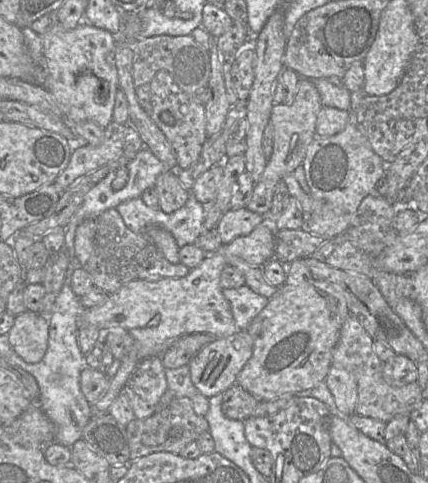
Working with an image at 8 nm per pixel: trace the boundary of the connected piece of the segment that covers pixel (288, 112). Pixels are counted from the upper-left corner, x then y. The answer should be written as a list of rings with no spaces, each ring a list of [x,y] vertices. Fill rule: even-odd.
[[[301,77],[297,92],[272,107],[269,124],[272,127],[273,151],[261,177],[255,182],[253,195],[246,209],[263,217],[269,212],[274,190],[281,180],[295,171],[306,156],[308,146],[316,137],[317,118],[323,109],[320,94],[311,80]]]

